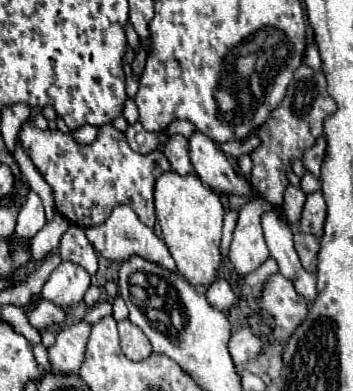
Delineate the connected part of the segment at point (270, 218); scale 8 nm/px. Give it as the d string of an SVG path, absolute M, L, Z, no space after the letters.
M271 210L271 212L263 212L261 226L265 232L271 258L275 258L275 262L279 264L279 272L295 284L299 294L303 294L309 302L313 302L315 300L315 276L309 274L301 266L299 256L293 246L293 234L291 234L289 224L285 224L279 218L277 210Z

